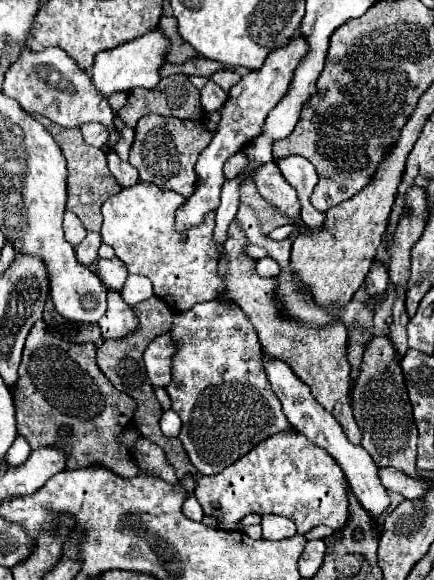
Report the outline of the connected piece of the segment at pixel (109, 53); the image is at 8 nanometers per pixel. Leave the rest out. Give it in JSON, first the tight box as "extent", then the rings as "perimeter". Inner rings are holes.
{"extent":[92,30,168,98],"perimeter":[[[152,30],[140,38],[134,38],[128,44],[122,44],[120,48],[100,52],[94,58],[92,84],[104,98],[110,98],[116,92],[128,92],[132,88],[154,88],[160,80],[158,70],[164,64],[166,50],[168,50],[168,40],[158,30]]]}

